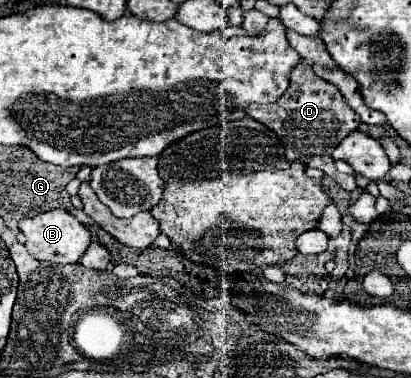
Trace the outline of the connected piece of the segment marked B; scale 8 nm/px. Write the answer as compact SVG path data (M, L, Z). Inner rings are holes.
M62 208L42 212L34 218L24 218L24 220L20 220L18 228L26 236L26 250L30 252L32 258L48 260L48 262L56 262L56 264L78 262L92 242L88 228L74 214L70 214L68 210L62 210Z

